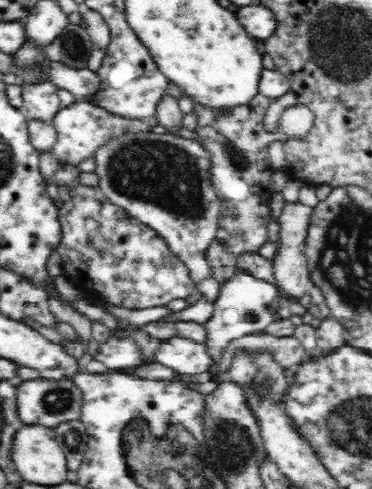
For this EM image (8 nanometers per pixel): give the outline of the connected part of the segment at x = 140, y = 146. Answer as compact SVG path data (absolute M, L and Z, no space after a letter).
M151 129L119 132L110 134L92 151L93 173L97 175L97 188L113 203L123 208L131 217L151 226L163 237L167 246L179 254L181 261L191 270L192 278L197 282L201 295L205 294L215 300L219 282L208 272L203 252L213 241L218 231L221 204L208 174L206 153L193 139L187 139L166 133L154 133Z

